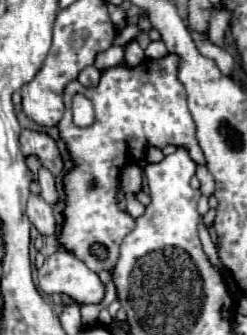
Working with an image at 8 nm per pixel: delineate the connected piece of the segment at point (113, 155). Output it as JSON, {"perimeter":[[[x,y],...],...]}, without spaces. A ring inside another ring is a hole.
{"perimeter":[[[168,54],[160,60],[144,60],[138,68],[128,68],[126,64],[118,66],[118,68],[110,68],[110,70],[102,72],[98,88],[84,88],[78,80],[74,80],[68,84],[68,88],[64,92],[66,112],[64,112],[62,120],[58,122],[58,128],[60,128],[60,136],[66,140],[66,144],[70,148],[72,158],[76,160],[76,168],[64,176],[68,204],[66,204],[66,212],[64,212],[66,222],[64,222],[64,228],[60,234],[60,242],[94,272],[110,270],[116,264],[124,236],[134,230],[134,218],[130,214],[120,212],[116,206],[116,182],[126,164],[140,162],[146,156],[146,146],[164,148],[166,144],[186,146],[190,150],[192,160],[196,164],[204,164],[204,154],[202,154],[202,150],[198,146],[198,138],[196,138],[196,124],[190,116],[188,102],[186,102],[186,90],[180,84],[176,72],[178,72],[178,56]],[[76,94],[84,94],[94,104],[96,118],[94,118],[94,124],[88,128],[80,128],[72,122],[72,98]],[[94,244],[102,244],[106,248],[108,256],[104,260],[98,260],[92,254]]]}

